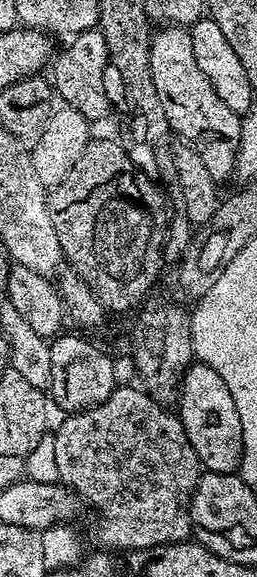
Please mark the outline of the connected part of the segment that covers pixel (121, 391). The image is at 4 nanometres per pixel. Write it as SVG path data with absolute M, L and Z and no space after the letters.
M117 385L116 389L112 391L112 395L102 404L93 406L90 410L69 413L65 417L68 419L57 430L55 427L52 434L54 440L54 459L58 466L59 481L67 486L69 490L76 491L87 505L89 502L101 514L101 518L96 522L96 538L104 545L101 547L107 548L112 552L145 550L146 548L154 548L155 546L165 546L171 542L185 541L192 533L188 505L202 473L200 458L194 452L194 448L186 436L186 428L181 424L179 417L167 405L160 405L151 396L146 394L143 389L137 388L135 385L133 386Z

